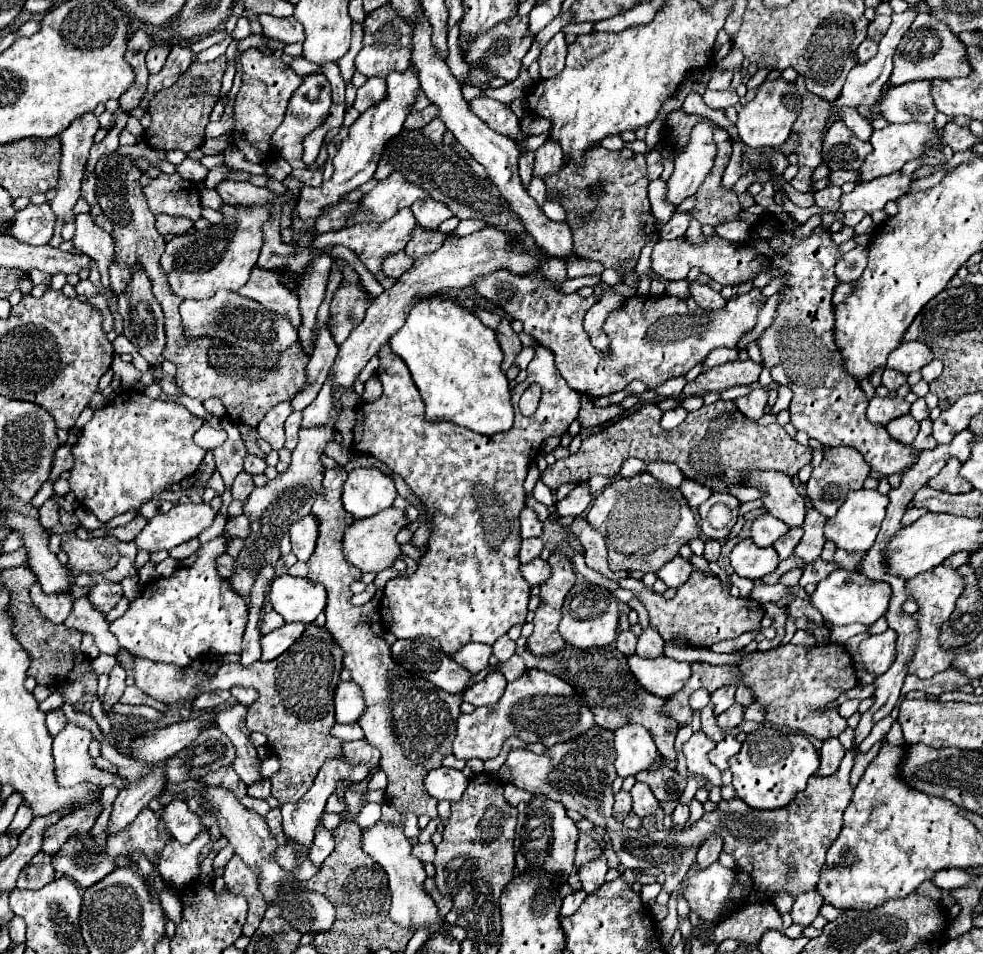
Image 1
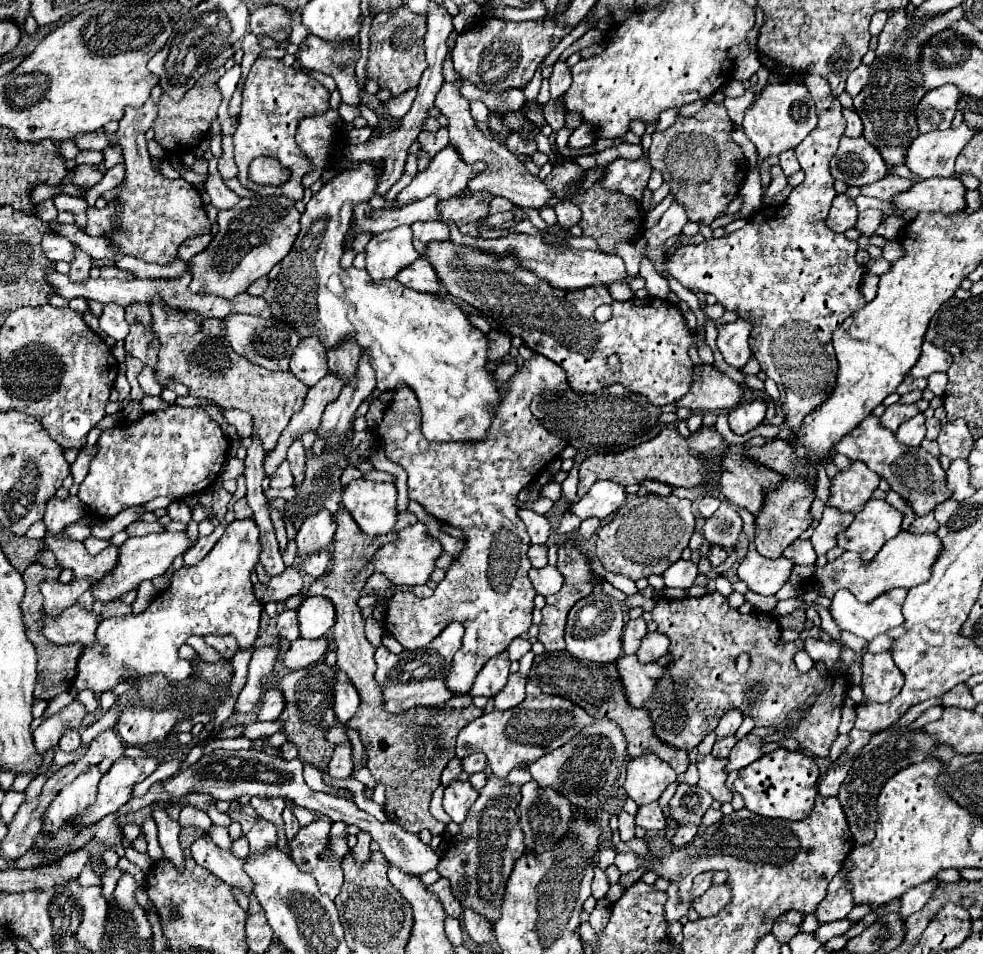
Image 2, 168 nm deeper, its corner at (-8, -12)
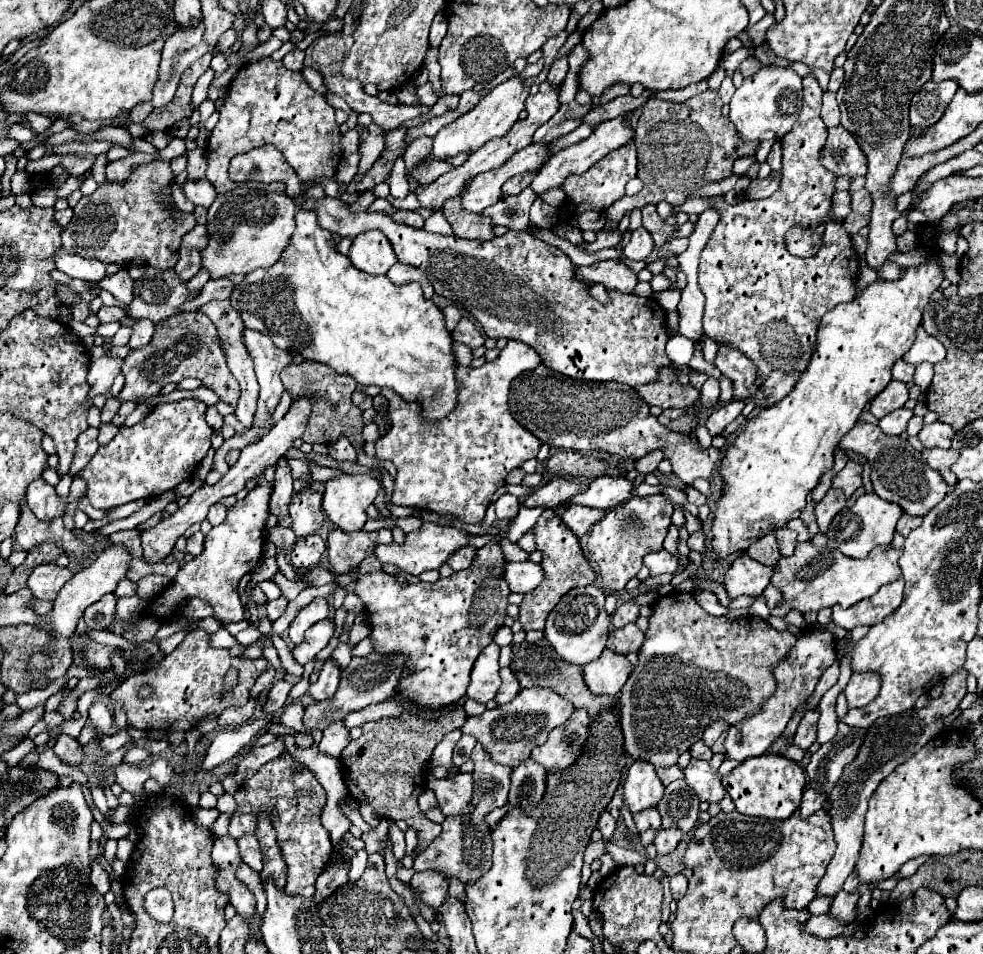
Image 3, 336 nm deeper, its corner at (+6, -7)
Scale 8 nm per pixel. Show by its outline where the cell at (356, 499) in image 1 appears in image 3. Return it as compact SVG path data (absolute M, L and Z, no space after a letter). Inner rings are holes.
M343 474L325 484L323 510L343 532L361 530L367 522L367 506L373 504L381 484L367 474Z

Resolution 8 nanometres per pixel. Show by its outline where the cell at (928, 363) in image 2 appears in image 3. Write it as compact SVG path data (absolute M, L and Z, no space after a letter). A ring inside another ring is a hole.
M923 326L917 328L915 344L913 344L911 350L905 352L905 356L903 356L905 362L915 364L915 366L921 364L921 362L931 362L931 364L935 364L935 362L941 362L943 358L945 358L945 348L943 348L943 344L941 344L937 338L929 336L929 334L923 330Z

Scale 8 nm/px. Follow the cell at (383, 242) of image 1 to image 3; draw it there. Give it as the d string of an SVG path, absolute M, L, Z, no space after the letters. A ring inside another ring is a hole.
M379 230L359 234L349 250L349 260L357 270L367 274L387 274L387 270L397 262L389 240L379 234Z

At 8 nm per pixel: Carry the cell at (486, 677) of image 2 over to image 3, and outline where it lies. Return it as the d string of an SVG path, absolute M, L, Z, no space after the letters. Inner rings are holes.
M491 642L477 658L473 672L471 672L471 684L467 688L467 698L473 698L475 702L487 704L495 698L501 678L499 678L499 646Z

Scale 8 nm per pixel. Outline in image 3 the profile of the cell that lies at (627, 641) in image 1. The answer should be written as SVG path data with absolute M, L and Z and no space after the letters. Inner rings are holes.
M629 600L629 602L623 602L615 610L615 614L611 616L611 622L613 622L615 628L621 628L621 626L625 626L625 624L637 620L637 618L639 618L639 604L635 600Z

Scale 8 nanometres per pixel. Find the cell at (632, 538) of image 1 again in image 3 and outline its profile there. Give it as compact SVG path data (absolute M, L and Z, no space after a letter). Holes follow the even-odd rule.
M663 494L645 496L645 498L633 496L629 502L605 512L605 518L591 528L587 540L587 550L593 562L599 566L603 588L611 592L623 590L625 584L643 566L643 556L663 548L663 540L671 524L671 514L673 514L673 504Z

